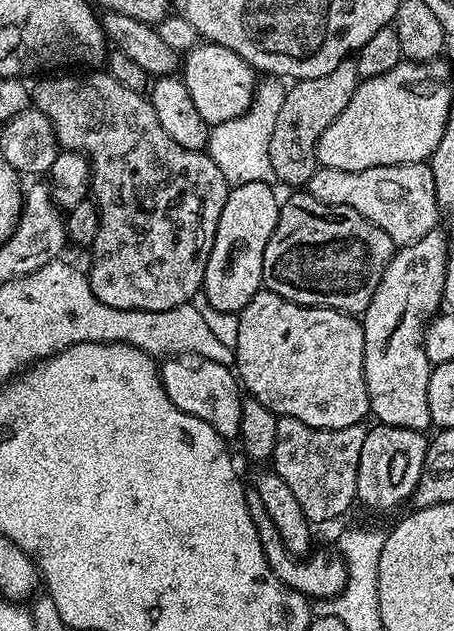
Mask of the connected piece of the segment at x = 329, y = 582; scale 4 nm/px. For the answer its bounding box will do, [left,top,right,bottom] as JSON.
[244,490,347,601]

